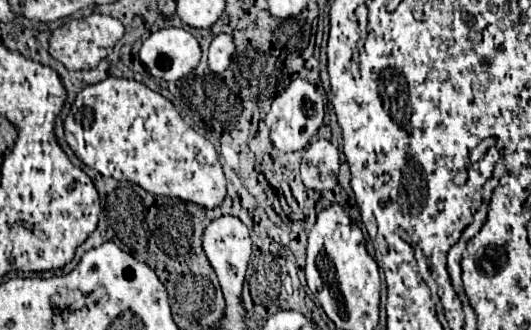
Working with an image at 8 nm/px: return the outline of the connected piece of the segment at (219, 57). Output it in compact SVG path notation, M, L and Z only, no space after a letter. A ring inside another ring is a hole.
M228 35L214 37L214 41L210 43L210 51L208 51L208 67L210 67L210 71L222 73L230 65L232 53L234 53L234 45L232 45L232 39Z

